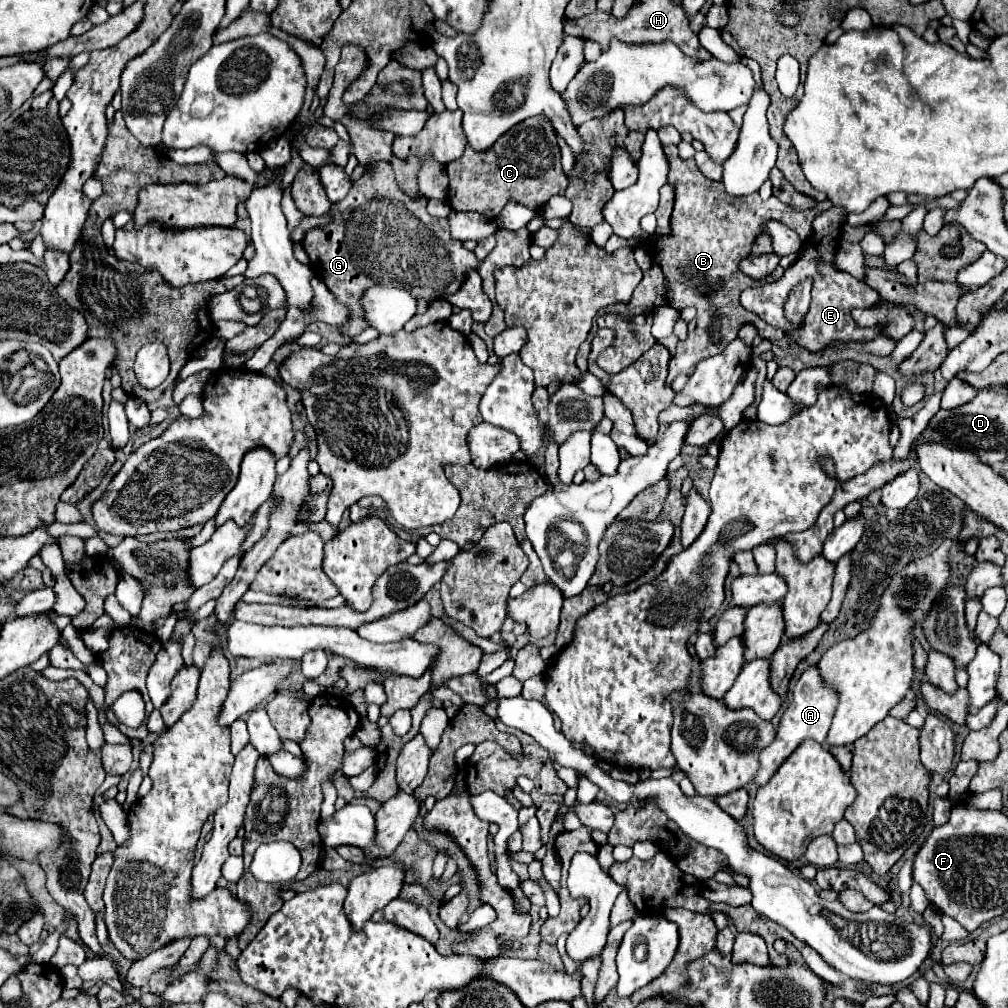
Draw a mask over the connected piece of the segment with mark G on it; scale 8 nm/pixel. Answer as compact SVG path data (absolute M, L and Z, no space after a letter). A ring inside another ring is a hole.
M375 163L371 171L365 171L359 181L355 181L353 189L345 199L331 205L331 221L313 227L303 237L303 249L309 253L309 265L313 273L329 287L329 291L335 295L337 303L345 305L349 309L349 319L345 325L341 325L341 333L355 337L361 331L367 329L367 323L363 323L363 313L359 299L367 287L383 285L391 287L391 281L395 281L399 287L405 287L415 295L417 299L431 301L439 293L455 293L465 277L467 269L475 269L479 265L473 251L467 251L461 241L453 239L449 235L449 225L445 219L431 217L427 213L427 199L409 199L405 191L401 191L399 185L395 185L395 173L391 171L391 163Z

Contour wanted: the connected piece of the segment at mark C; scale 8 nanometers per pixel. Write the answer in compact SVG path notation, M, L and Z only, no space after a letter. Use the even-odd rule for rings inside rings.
M545 115L517 123L487 151L473 151L467 145L463 157L447 165L447 175L449 185L453 181L453 193L447 189L449 205L457 211L477 211L487 219L495 219L509 199L539 211L553 195L565 193L567 189L557 133Z

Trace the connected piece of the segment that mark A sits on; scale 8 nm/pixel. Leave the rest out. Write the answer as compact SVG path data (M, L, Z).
M809 665L801 677L797 679L795 683L795 689L793 689L793 699L791 699L791 705L783 711L781 715L781 721L779 721L779 729L777 729L777 737L771 745L767 745L763 751L761 751L761 757L759 757L759 763L761 763L761 769L757 771L755 775L755 783L761 787L765 785L771 775L779 769L779 765L797 749L797 745L811 737L819 743L825 743L827 739L827 731L831 727L831 719L833 719L833 713L835 713L835 707L839 703L839 693L821 677L821 671L817 665Z

